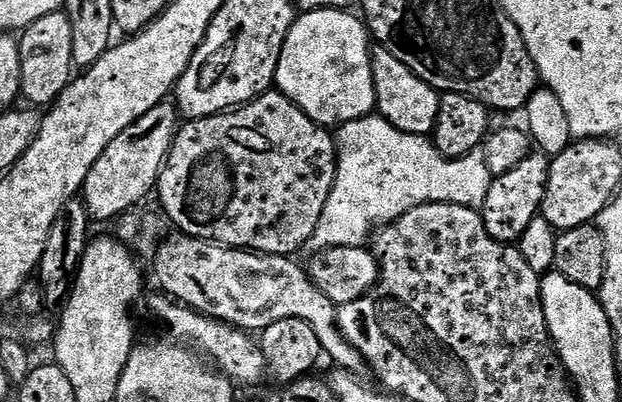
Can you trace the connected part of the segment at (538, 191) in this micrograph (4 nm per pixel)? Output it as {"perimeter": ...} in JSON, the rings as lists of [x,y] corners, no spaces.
{"perimeter":[[[531,152],[512,172],[504,172],[504,176],[494,178],[488,188],[488,200],[484,200],[481,208],[484,228],[488,228],[488,236],[498,242],[517,243],[524,236],[528,224],[539,217],[542,201],[546,195],[550,158],[541,152]]]}

